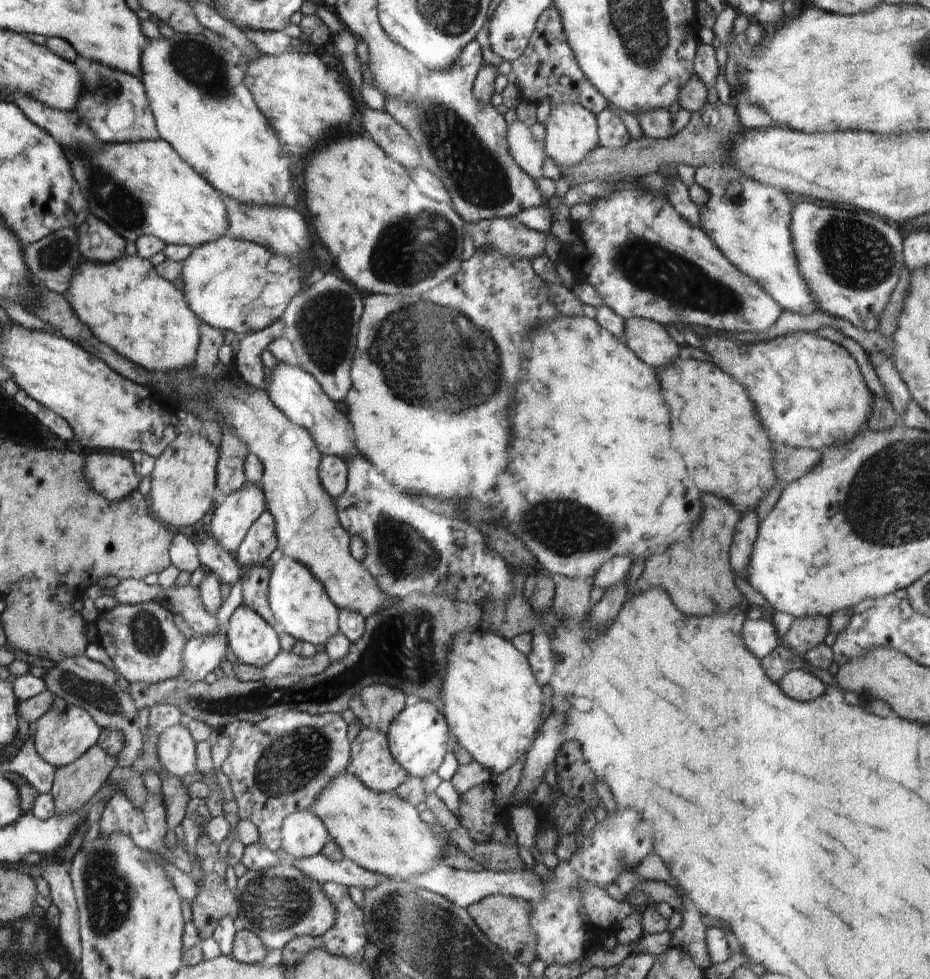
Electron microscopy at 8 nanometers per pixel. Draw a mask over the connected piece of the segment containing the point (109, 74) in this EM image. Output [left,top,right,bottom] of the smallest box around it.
[72,55,160,143]

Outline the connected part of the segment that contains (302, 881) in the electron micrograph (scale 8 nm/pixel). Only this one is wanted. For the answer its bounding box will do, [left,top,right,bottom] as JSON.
[233,863,337,951]

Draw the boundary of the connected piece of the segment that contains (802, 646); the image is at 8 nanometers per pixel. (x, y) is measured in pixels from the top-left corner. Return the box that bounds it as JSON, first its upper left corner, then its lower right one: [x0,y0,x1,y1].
[782,616,829,656]

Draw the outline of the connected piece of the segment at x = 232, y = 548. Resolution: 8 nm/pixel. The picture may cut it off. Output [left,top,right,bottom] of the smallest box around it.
[211,484,266,553]

